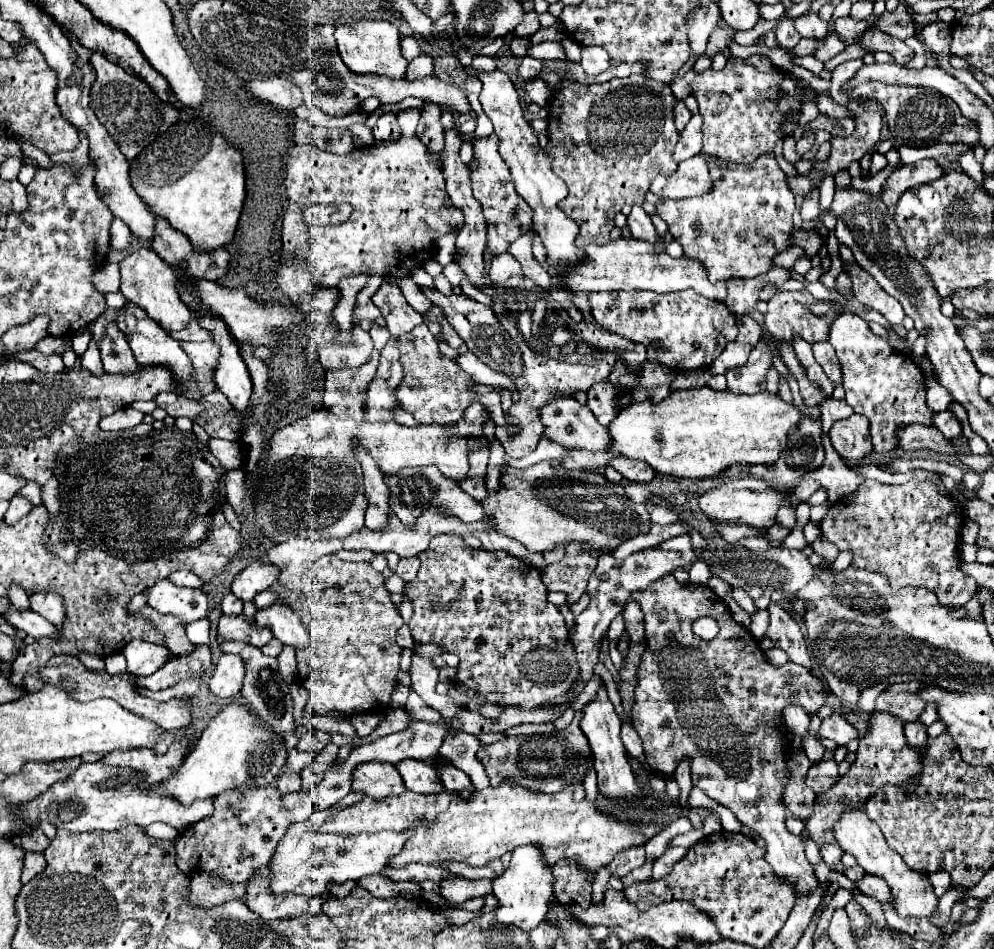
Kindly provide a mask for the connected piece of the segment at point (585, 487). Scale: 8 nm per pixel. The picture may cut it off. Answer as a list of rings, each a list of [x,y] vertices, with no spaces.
[[[542,461],[528,469],[510,465],[500,467],[498,491],[478,501],[484,507],[484,525],[510,539],[518,539],[530,551],[548,551],[556,543],[578,539],[588,543],[586,549],[596,555],[602,547],[616,549],[640,531],[648,531],[650,517],[642,503],[634,503],[624,495],[620,485],[612,485],[602,473],[568,473],[556,469],[556,461]]]

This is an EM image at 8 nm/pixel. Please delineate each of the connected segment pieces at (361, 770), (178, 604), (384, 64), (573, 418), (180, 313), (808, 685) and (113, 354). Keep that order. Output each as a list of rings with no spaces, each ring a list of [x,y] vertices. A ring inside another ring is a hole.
[[[372,761],[356,767],[352,791],[360,791],[380,801],[384,797],[404,793],[406,789],[404,781],[400,781],[400,773],[396,773],[396,765],[380,765],[380,761]]]
[[[160,579],[148,591],[148,605],[154,607],[158,613],[170,613],[188,625],[192,621],[206,617],[206,595],[200,589],[176,587],[168,579]]]
[[[362,19],[352,25],[338,25],[334,39],[338,43],[338,53],[346,67],[356,73],[378,73],[390,79],[404,79],[408,61],[400,53],[400,31],[394,23],[382,19]]]
[[[556,393],[556,397],[550,401],[550,405],[546,405],[538,411],[538,417],[544,425],[544,435],[568,449],[584,449],[584,451],[596,453],[596,451],[608,449],[608,445],[612,445],[612,437],[608,437],[608,427],[600,425],[594,419],[594,415],[590,413],[590,409],[586,405],[578,403],[574,397],[560,397],[560,393]]]
[[[142,247],[130,253],[126,259],[122,259],[120,275],[122,275],[120,291],[126,295],[126,299],[132,301],[134,305],[144,307],[146,313],[164,329],[184,329],[188,325],[192,313],[180,299],[178,273],[168,263],[164,263],[152,249]]]
[[[670,573],[648,585],[648,589],[636,591],[632,595],[644,613],[648,647],[638,669],[640,683],[636,687],[636,701],[632,705],[630,719],[644,743],[648,765],[660,773],[674,773],[678,763],[688,759],[692,769],[692,783],[720,805],[728,807],[742,823],[746,823],[766,841],[766,861],[774,869],[776,877],[780,877],[780,881],[794,885],[794,891],[800,897],[800,893],[816,889],[818,879],[814,875],[814,867],[804,855],[802,837],[788,833],[784,825],[786,809],[782,805],[782,789],[788,779],[784,757],[790,751],[790,733],[782,721],[782,709],[788,703],[798,703],[810,715],[814,715],[822,705],[826,705],[828,695],[822,691],[822,683],[806,667],[792,661],[784,665],[768,663],[756,637],[732,619],[724,601],[712,597],[704,601],[704,593],[714,591],[710,591],[706,585],[682,585]],[[704,603],[710,605],[710,611],[718,611],[714,617],[720,623],[720,633],[712,641],[704,641],[692,631],[696,611],[704,611]],[[694,695],[702,697],[704,703],[694,705]]]
[[[108,325],[106,337],[100,343],[100,353],[102,353],[104,371],[108,375],[132,375],[140,371],[140,365],[136,363],[126,337],[116,325]]]

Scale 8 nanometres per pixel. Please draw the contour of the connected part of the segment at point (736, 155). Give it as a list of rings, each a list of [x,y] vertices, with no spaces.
[[[754,53],[748,59],[728,59],[722,71],[704,71],[692,81],[692,95],[704,117],[702,151],[736,163],[752,163],[758,155],[772,153],[776,141],[784,139],[782,127],[790,113],[800,111],[806,103],[804,91],[792,95],[790,77],[760,53]]]

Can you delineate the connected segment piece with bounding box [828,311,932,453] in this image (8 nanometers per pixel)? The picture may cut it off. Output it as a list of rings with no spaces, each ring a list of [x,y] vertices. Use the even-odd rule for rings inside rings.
[[[842,311],[830,327],[828,341],[836,349],[836,357],[842,367],[846,403],[854,409],[854,413],[860,413],[870,421],[870,435],[876,453],[888,453],[898,447],[894,437],[896,425],[932,425],[932,409],[926,405],[924,373],[910,357],[898,354],[886,339],[874,335],[862,317]]]

